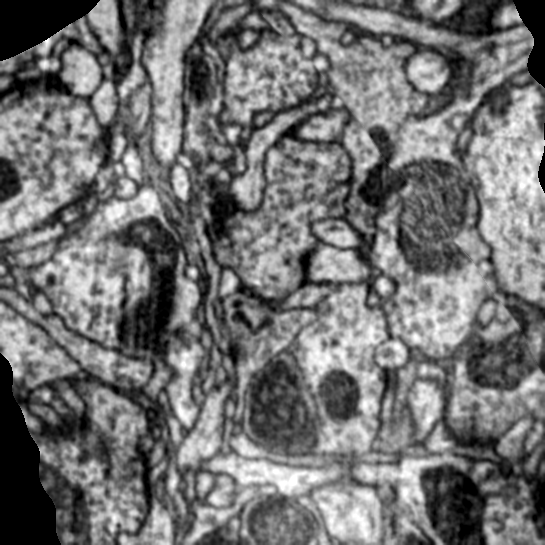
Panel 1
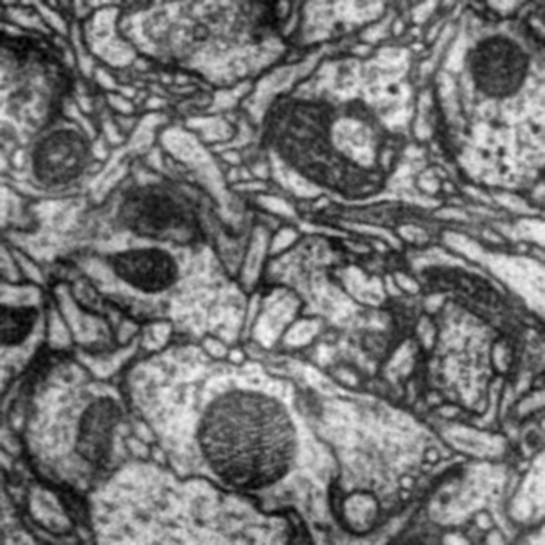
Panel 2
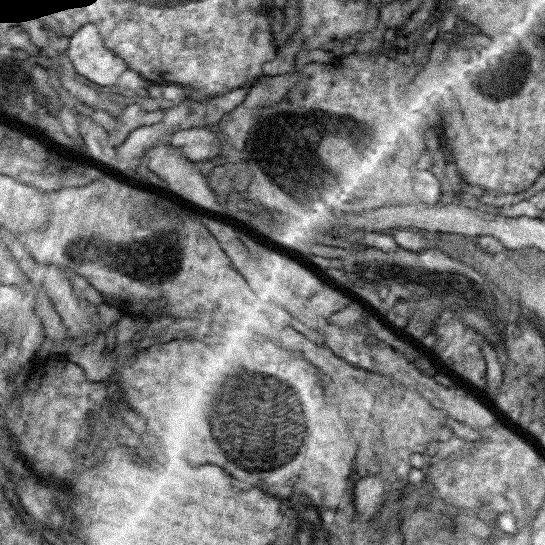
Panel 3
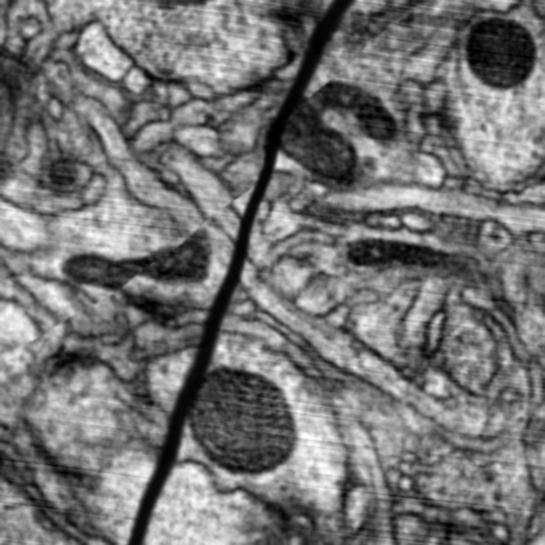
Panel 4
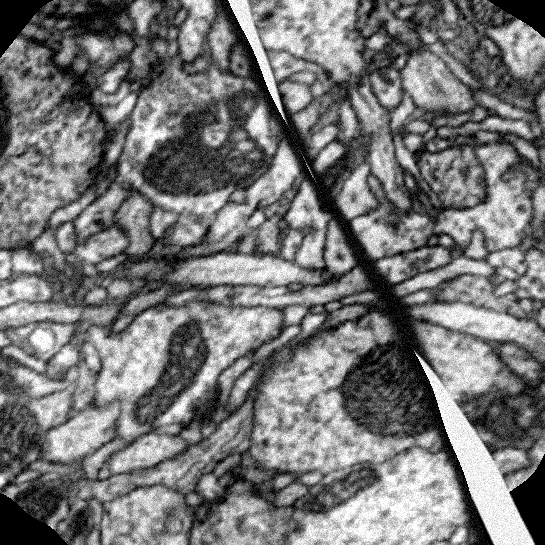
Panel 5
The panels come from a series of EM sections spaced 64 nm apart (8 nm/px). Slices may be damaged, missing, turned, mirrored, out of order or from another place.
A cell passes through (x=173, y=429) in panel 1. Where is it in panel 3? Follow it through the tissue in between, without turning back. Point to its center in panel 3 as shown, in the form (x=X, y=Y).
(x=217, y=108)

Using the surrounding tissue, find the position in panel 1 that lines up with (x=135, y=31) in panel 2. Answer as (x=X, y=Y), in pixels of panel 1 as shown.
(x=132, y=518)

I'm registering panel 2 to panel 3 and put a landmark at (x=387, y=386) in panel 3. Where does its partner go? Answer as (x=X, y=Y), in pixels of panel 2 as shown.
(x=374, y=406)

